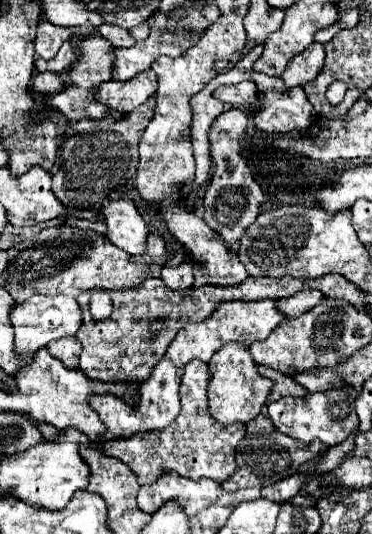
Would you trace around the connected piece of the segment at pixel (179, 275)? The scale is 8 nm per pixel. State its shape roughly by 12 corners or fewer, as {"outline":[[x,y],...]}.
{"outline":[[192,262],[162,268],[170,290],[192,288]]}

